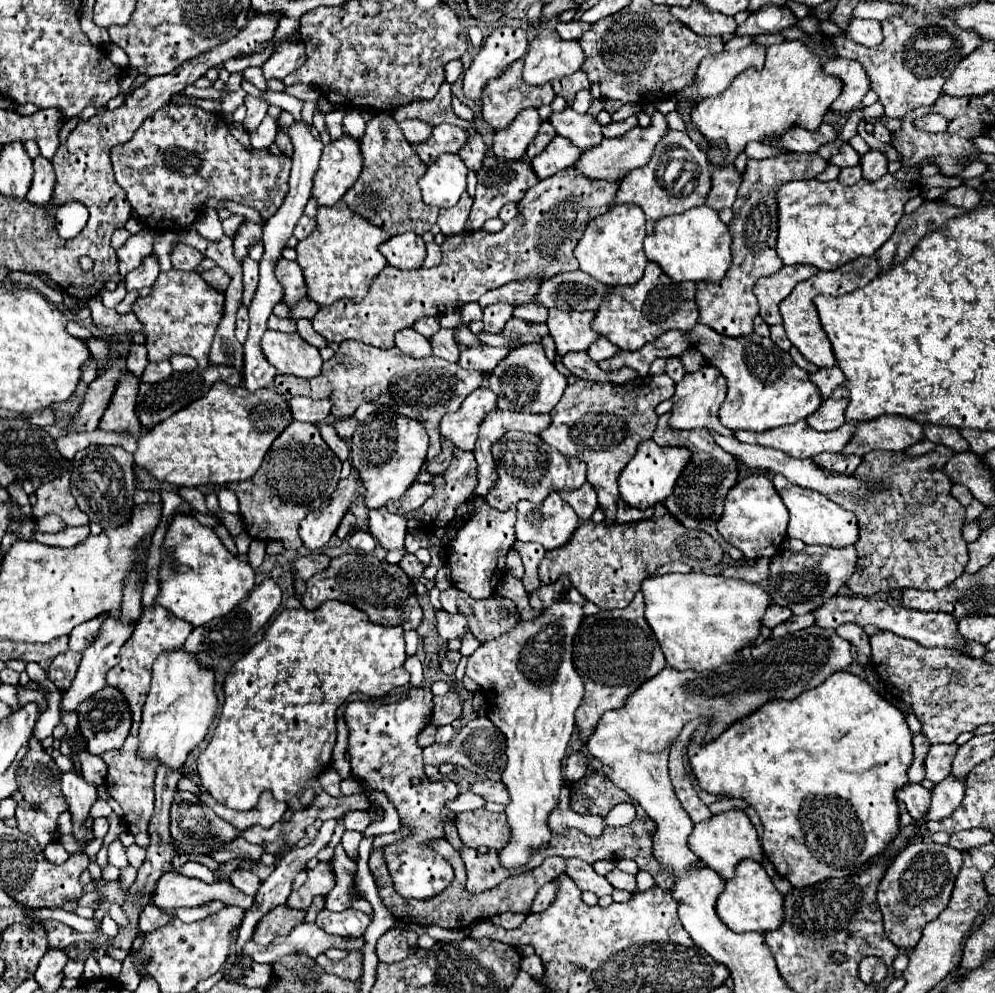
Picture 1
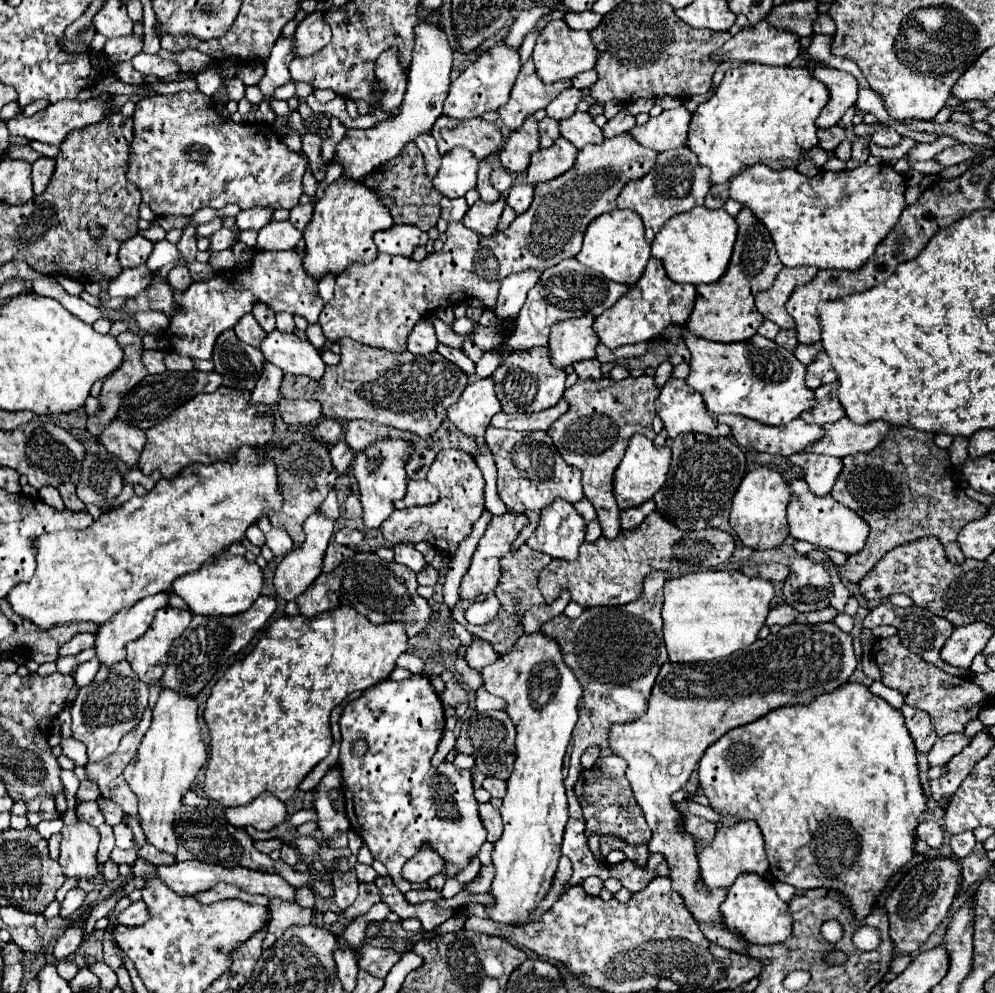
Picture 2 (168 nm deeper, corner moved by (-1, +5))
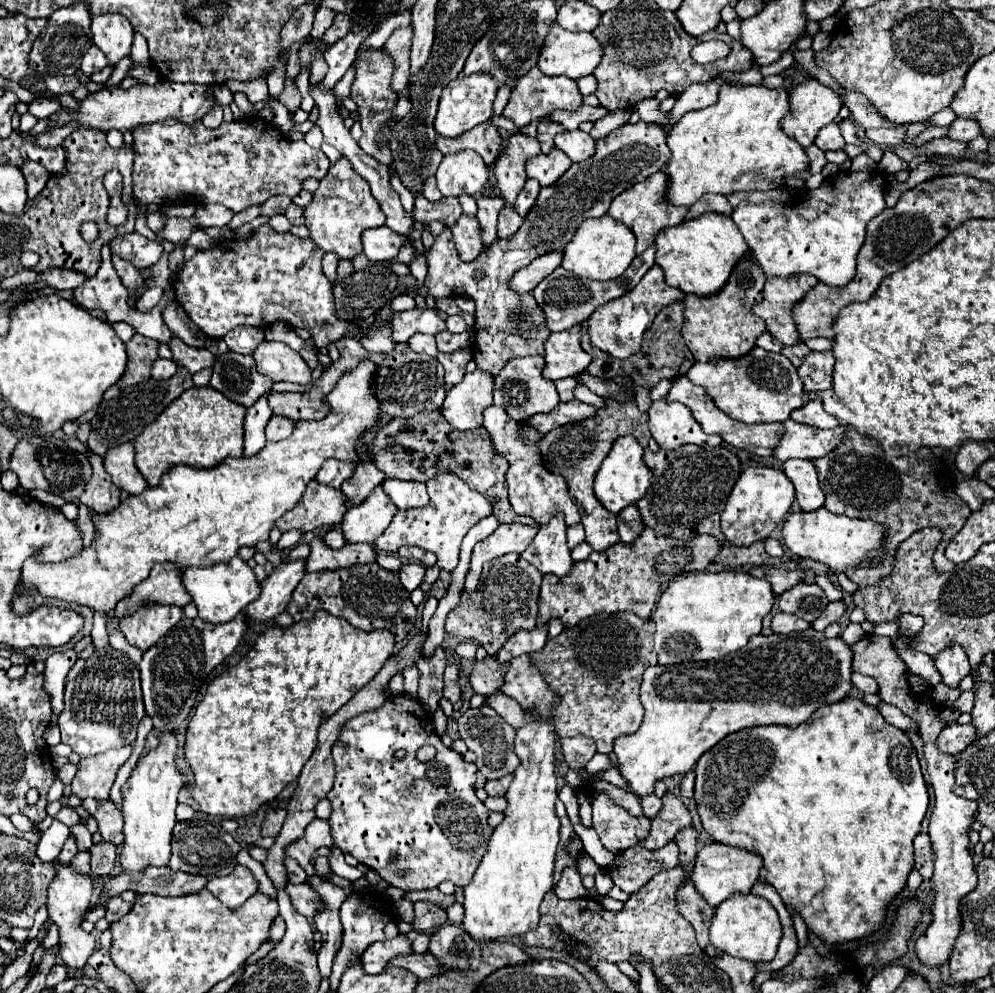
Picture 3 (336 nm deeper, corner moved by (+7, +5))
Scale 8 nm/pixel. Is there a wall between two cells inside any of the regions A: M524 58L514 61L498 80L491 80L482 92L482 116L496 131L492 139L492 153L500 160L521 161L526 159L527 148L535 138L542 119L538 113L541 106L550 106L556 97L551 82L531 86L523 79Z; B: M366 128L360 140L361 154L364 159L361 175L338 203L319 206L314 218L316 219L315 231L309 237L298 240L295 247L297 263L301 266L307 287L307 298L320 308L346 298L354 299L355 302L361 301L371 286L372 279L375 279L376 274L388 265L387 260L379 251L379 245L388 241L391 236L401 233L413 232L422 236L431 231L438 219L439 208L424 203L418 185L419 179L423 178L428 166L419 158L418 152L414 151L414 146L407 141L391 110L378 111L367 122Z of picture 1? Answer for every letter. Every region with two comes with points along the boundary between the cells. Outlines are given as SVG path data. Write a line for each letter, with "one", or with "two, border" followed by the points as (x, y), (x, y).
A: two, border (537, 110), (532, 107), (523, 109), (505, 128), (496, 132)
B: two, border (341, 200), (355, 212), (376, 226), (386, 230), (391, 235)

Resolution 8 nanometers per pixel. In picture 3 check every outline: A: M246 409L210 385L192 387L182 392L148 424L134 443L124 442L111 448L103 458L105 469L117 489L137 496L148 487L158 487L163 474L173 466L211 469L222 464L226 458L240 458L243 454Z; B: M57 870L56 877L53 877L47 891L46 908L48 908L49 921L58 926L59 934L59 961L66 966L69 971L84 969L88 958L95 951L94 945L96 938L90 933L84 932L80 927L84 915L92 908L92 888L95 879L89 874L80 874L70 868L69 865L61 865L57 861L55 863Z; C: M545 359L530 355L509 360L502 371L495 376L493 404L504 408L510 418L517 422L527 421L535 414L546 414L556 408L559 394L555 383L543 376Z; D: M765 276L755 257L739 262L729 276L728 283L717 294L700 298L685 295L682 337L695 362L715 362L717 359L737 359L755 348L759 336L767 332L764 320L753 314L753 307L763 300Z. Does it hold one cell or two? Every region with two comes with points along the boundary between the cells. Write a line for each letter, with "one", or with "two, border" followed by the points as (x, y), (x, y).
A: two, border (133, 443), (135, 467), (149, 486)
B: one
C: one
D: one

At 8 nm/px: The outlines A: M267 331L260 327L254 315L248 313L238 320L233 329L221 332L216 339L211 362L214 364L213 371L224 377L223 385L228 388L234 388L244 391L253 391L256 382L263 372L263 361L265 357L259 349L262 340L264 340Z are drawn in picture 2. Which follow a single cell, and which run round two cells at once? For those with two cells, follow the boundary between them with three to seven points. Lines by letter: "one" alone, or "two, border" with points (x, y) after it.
A: two, border (233, 329), (243, 341), (258, 347)

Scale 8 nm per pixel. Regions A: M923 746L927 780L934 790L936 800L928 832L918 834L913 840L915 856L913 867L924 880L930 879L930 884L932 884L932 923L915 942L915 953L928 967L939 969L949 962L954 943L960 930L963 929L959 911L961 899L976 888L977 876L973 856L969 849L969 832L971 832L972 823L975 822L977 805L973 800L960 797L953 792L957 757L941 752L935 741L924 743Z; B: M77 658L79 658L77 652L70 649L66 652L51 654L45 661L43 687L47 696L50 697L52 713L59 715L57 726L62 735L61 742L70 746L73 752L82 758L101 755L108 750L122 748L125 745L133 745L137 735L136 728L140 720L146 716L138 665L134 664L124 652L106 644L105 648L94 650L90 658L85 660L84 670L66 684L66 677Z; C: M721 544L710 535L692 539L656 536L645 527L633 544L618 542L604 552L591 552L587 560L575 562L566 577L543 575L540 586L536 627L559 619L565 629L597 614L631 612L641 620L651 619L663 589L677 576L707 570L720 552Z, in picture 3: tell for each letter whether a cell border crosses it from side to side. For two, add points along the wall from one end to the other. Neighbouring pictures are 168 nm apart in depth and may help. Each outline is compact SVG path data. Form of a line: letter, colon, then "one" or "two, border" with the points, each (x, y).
A: two, border (927, 832), (932, 853), (930, 878)
B: two, border (66, 684), (63, 694), (64, 706), (58, 714)
C: one

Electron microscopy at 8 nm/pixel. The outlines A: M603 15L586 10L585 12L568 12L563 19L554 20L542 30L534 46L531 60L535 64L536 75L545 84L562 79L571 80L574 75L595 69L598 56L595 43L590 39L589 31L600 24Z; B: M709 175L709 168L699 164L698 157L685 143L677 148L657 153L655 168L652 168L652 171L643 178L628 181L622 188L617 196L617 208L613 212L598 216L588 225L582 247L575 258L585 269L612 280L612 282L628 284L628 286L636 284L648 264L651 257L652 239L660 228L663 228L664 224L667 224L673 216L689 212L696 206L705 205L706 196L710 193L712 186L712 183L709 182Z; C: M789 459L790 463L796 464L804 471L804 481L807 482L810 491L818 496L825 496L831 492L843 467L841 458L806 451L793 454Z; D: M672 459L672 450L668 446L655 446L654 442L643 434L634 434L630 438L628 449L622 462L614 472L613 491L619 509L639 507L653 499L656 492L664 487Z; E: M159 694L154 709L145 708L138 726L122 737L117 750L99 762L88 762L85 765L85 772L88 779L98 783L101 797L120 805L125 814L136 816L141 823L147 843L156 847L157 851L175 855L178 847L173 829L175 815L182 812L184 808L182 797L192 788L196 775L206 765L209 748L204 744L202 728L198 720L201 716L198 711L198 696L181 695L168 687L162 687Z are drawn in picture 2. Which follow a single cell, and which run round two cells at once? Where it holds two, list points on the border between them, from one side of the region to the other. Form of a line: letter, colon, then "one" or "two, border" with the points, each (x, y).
A: two, border (563, 19), (571, 29), (588, 31)
B: two, border (617, 208), (630, 208), (636, 213), (644, 228), (644, 238), (650, 243)
C: one
D: one
E: two, border (153, 710), (135, 754), (122, 772), (136, 796), (136, 814), (141, 822)

